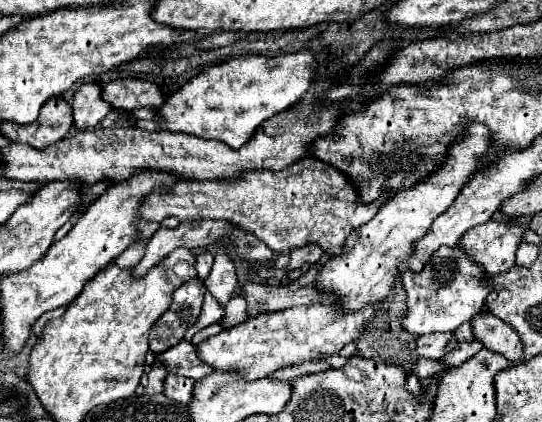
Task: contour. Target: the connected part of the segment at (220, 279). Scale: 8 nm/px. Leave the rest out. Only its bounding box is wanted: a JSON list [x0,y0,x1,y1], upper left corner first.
[206,249,236,305]

